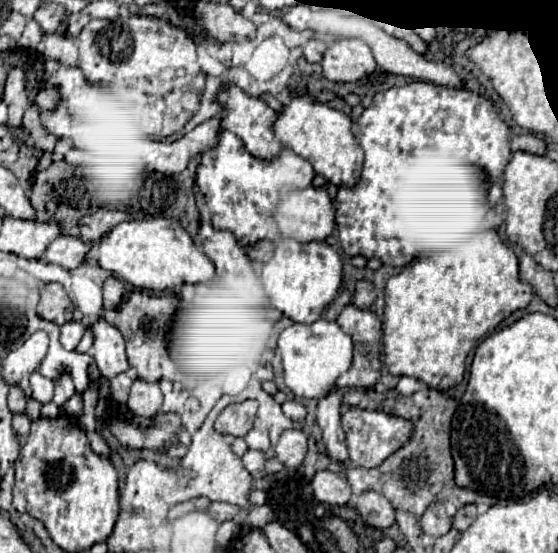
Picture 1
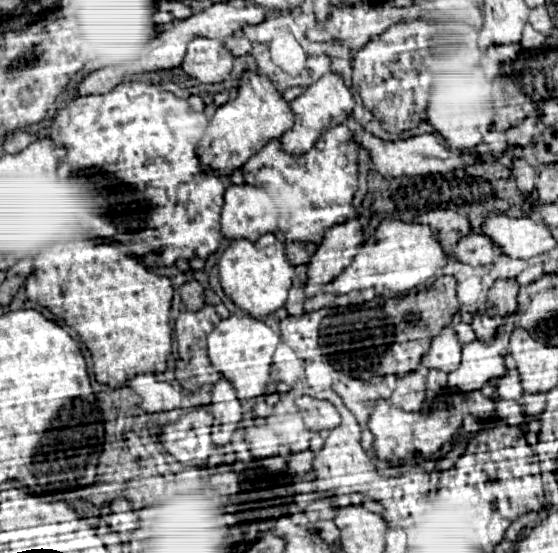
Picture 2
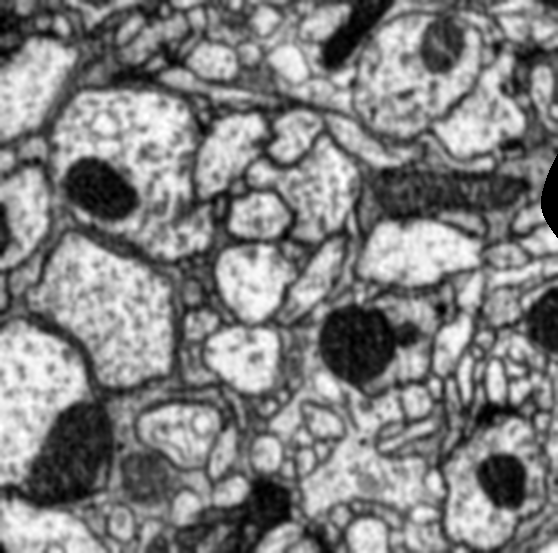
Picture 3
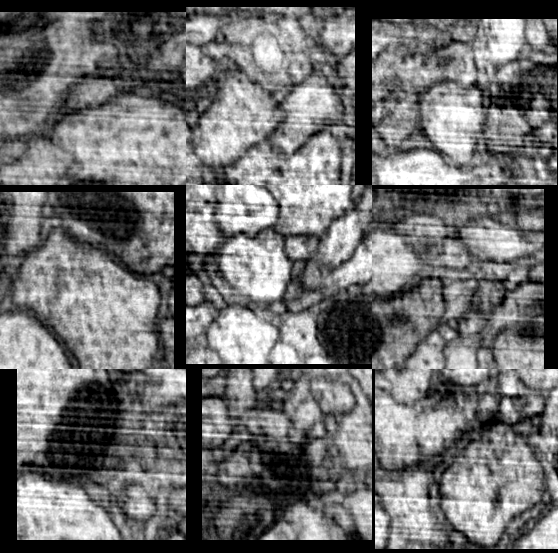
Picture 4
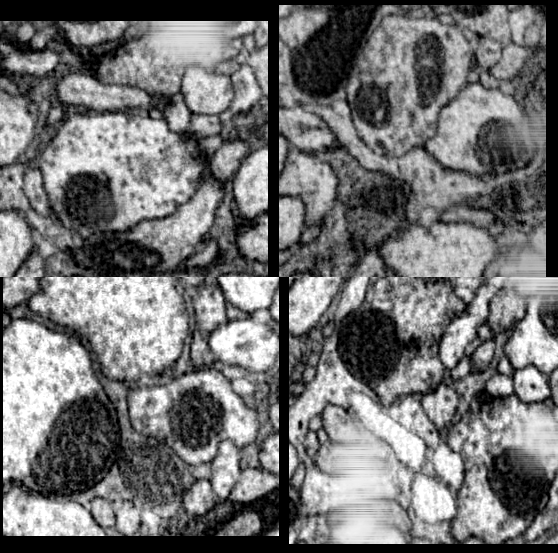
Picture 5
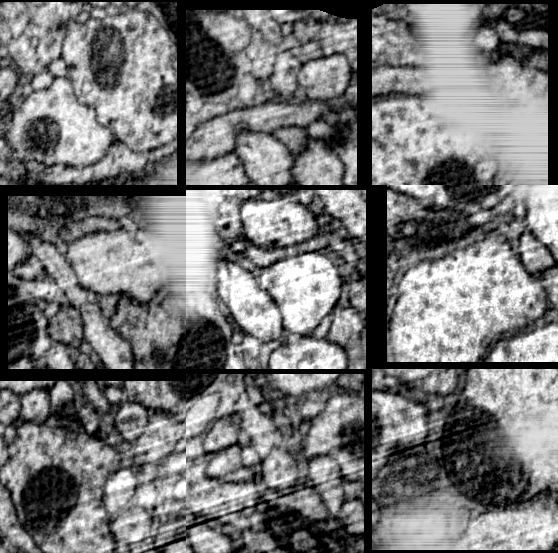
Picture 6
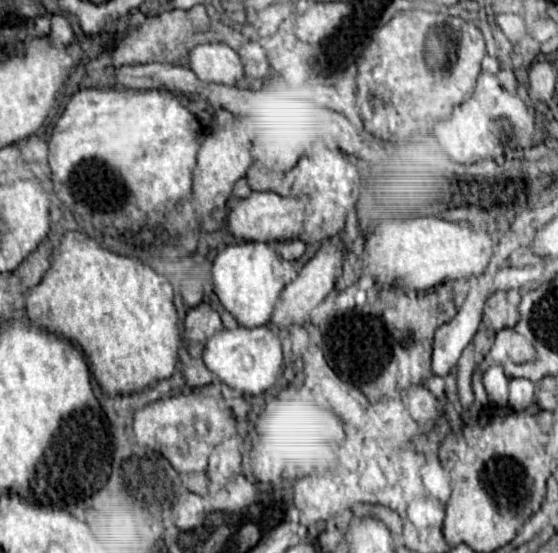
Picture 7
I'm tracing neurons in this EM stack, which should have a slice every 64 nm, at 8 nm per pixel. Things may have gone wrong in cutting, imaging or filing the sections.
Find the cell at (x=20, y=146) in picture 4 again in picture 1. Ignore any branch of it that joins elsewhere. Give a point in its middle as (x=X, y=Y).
(x=528, y=143)

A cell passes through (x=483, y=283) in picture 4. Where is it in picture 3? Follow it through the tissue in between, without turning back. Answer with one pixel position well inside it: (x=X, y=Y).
(x=501, y=310)

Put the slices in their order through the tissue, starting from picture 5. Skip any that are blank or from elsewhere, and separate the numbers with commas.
5, 6, 7, 3, 1, 2, 4

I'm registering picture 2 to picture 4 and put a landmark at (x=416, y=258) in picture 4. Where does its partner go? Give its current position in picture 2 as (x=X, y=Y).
(x=430, y=253)

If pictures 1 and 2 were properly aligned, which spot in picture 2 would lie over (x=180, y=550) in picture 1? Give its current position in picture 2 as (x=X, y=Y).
(x=377, y=550)

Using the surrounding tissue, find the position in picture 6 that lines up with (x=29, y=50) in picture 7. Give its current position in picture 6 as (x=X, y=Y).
(x=517, y=54)

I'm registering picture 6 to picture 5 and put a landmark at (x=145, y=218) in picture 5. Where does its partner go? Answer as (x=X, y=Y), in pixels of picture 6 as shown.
(x=416, y=190)

